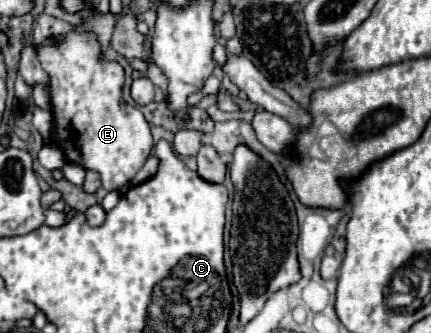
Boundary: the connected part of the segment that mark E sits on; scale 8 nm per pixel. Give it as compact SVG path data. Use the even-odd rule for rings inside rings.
M67 32L61 40L45 40L43 44L35 46L37 58L41 68L47 72L49 82L49 102L51 102L51 116L53 116L53 144L65 154L65 160L83 166L85 170L93 170L101 176L103 188L107 192L121 190L127 186L133 176L141 170L145 160L153 150L153 138L149 124L139 108L129 106L123 100L123 84L125 72L121 64L113 60L105 60L101 54L101 44L97 34L93 32Z

